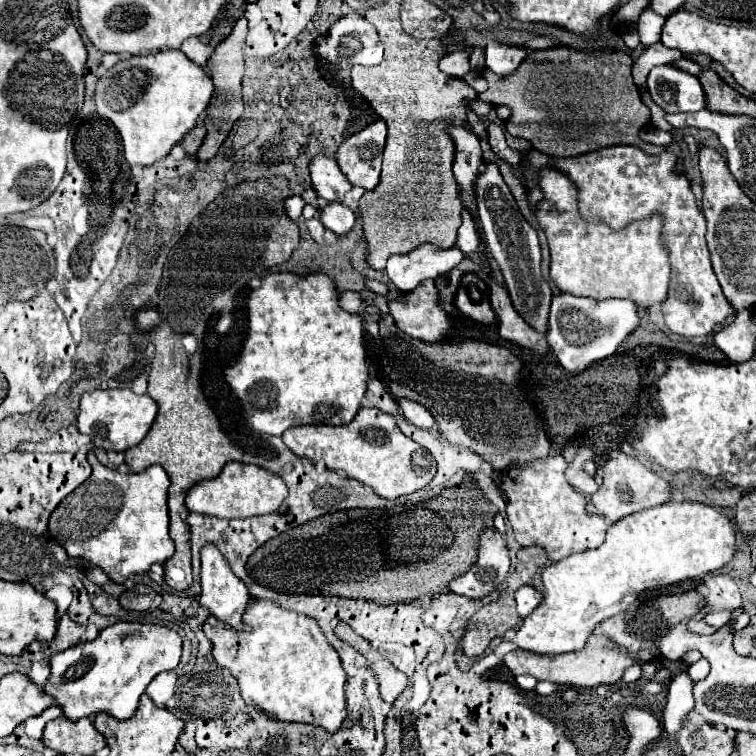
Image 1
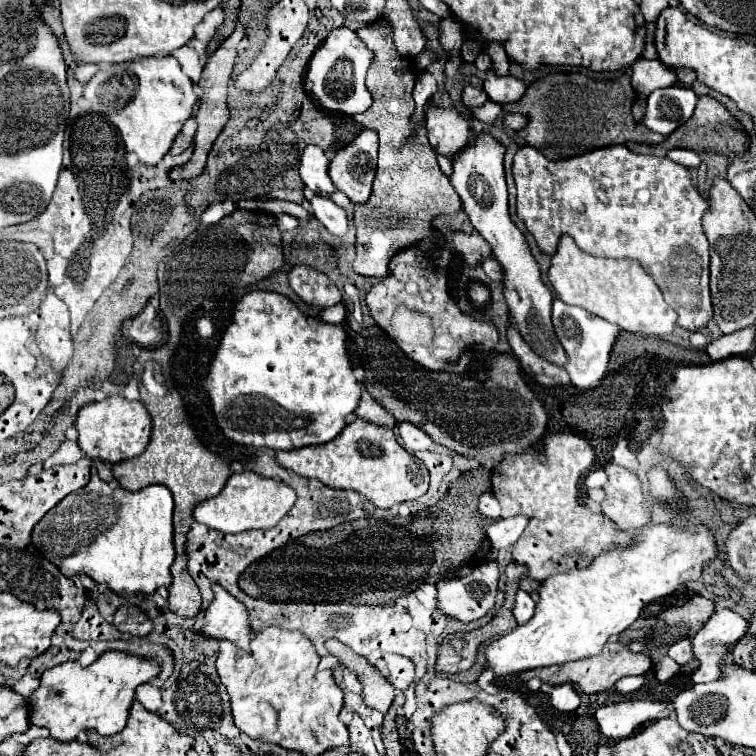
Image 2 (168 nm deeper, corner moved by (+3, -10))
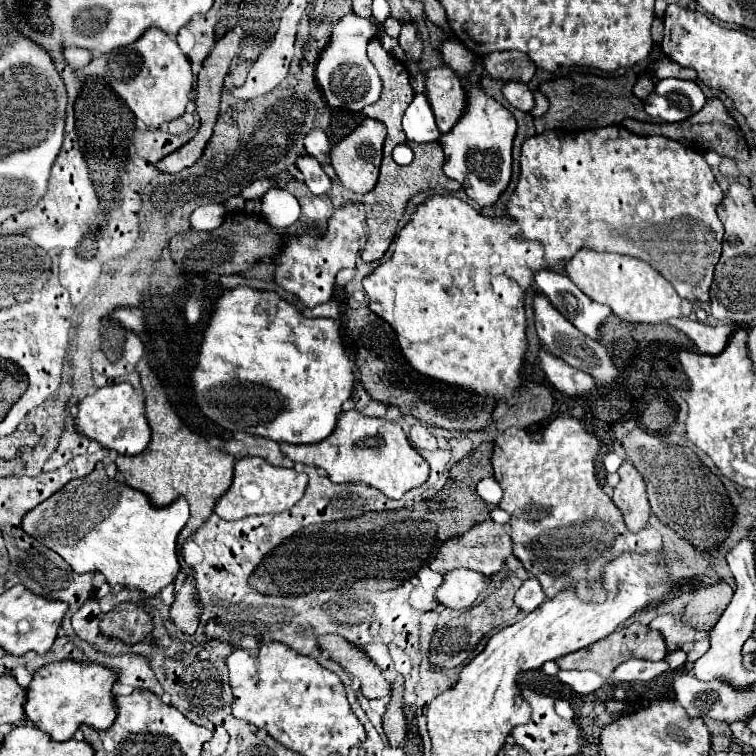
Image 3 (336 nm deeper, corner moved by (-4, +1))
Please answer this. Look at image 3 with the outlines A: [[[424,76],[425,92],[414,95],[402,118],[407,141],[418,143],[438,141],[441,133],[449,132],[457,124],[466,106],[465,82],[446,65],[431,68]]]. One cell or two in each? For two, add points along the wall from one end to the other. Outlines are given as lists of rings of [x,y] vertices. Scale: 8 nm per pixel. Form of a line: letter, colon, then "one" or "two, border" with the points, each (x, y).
A: two, border (424, 92), (436, 126), (441, 132)

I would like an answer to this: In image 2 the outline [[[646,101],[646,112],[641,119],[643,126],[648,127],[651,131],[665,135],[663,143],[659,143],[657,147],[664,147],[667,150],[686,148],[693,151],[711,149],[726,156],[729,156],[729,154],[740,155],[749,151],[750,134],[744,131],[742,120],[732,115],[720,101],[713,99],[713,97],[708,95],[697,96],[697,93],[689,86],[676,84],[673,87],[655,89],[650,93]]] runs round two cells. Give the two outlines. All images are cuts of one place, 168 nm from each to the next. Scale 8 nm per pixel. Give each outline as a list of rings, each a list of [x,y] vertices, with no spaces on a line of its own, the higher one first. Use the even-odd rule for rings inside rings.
[[[676,84],[655,89],[646,100],[646,112],[641,122],[651,131],[670,135],[692,117],[697,99],[697,93],[689,86]]]
[[[699,95],[692,117],[676,131],[665,136],[663,143],[659,143],[657,147],[664,147],[667,150],[686,148],[693,151],[711,149],[726,156],[729,154],[740,155],[749,151],[750,134],[744,131],[742,120],[732,115],[720,101],[708,95]]]

